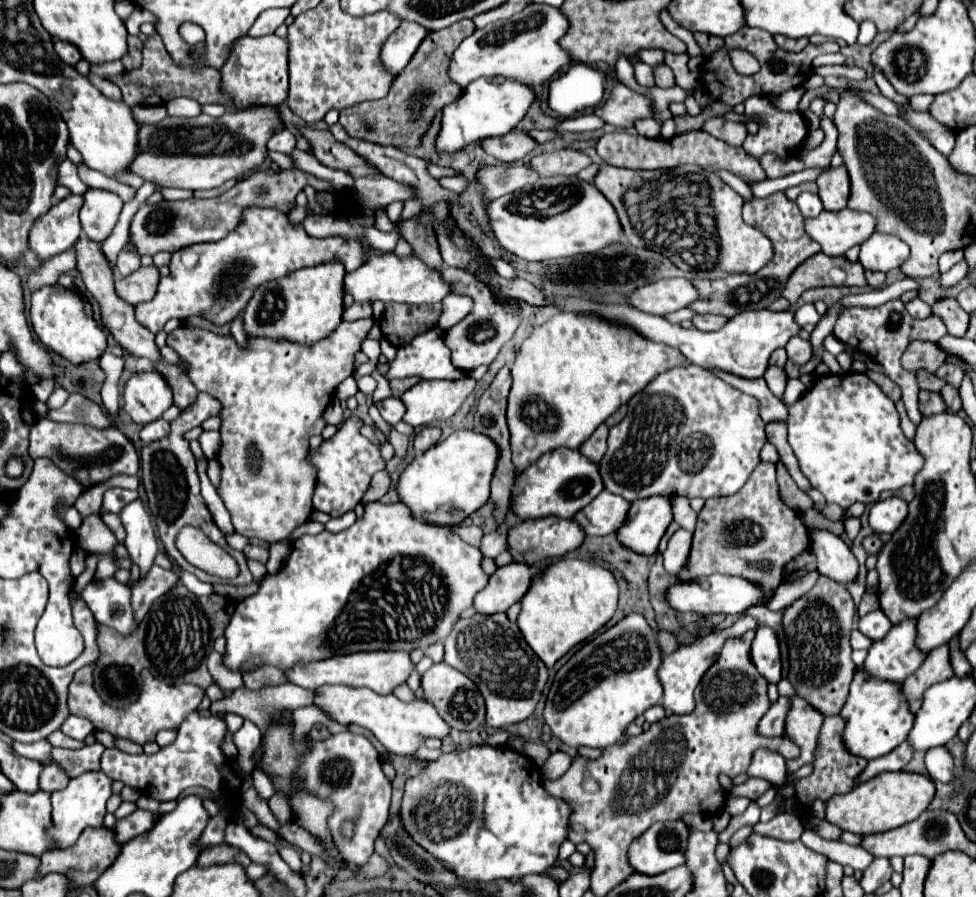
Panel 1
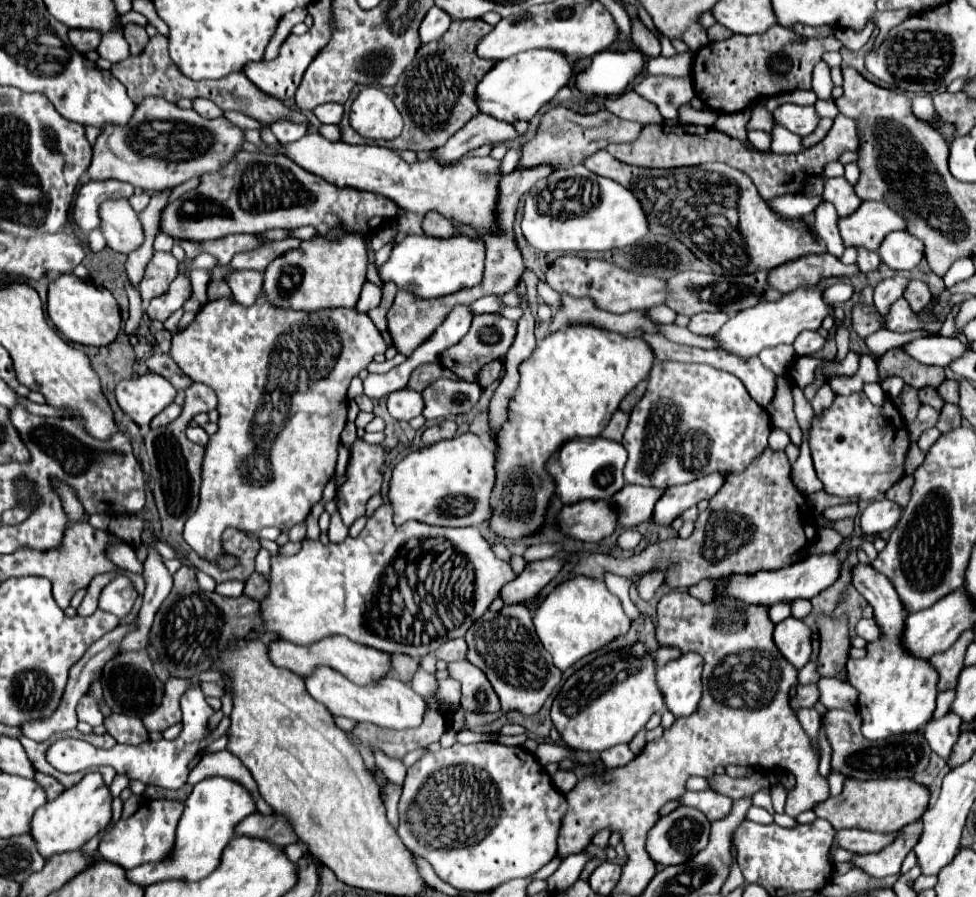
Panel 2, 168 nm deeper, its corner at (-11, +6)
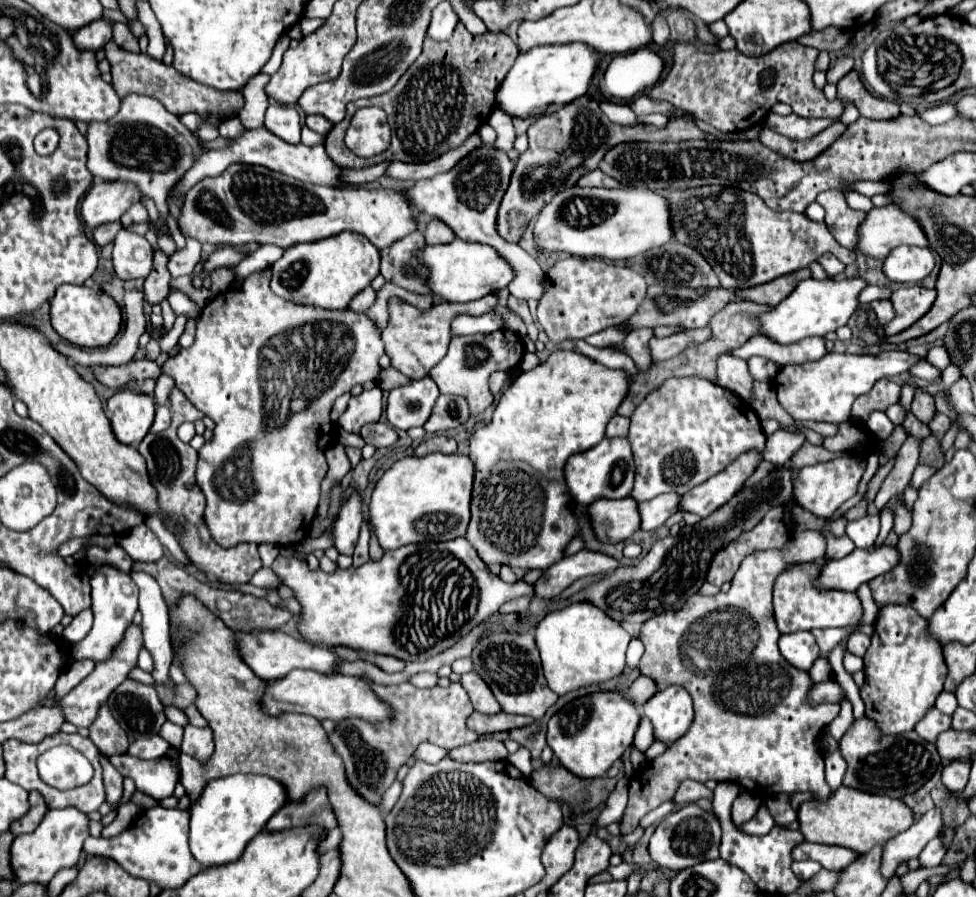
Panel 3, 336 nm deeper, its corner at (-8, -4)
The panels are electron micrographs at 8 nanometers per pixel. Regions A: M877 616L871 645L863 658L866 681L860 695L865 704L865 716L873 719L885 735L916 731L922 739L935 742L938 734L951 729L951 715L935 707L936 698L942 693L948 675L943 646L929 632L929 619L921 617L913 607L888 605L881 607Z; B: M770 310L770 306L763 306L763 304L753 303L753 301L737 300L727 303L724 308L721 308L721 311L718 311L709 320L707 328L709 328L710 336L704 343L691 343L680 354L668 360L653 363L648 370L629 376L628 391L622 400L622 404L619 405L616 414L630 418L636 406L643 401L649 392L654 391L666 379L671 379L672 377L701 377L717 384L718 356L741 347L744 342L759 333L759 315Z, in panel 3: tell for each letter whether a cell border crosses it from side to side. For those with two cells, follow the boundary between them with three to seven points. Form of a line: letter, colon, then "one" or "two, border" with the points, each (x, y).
A: two, border (934, 706), (919, 719), (913, 726), (913, 730)
B: one

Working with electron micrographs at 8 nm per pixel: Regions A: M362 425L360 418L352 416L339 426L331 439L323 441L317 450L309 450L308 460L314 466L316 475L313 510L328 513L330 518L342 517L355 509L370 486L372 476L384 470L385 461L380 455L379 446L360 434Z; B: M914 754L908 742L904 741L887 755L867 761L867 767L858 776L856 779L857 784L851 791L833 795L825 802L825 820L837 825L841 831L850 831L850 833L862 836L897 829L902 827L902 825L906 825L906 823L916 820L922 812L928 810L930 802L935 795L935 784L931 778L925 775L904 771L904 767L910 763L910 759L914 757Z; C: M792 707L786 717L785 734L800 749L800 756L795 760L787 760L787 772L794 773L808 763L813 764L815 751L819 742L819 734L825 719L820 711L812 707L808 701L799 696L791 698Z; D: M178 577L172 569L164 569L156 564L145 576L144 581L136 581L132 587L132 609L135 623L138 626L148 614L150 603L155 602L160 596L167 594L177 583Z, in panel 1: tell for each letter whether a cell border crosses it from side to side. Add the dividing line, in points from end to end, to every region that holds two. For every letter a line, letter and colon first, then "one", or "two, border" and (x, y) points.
A: one
B: two, border (903, 770), (890, 769), (882, 771), (857, 784)
C: one
D: one

